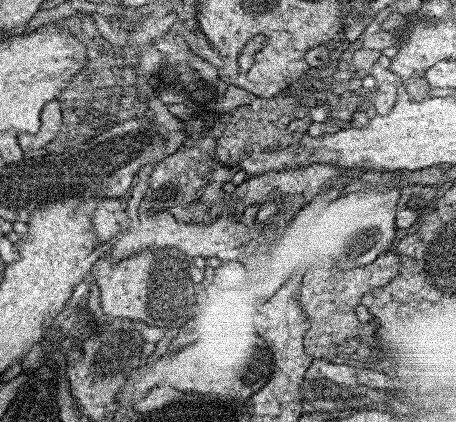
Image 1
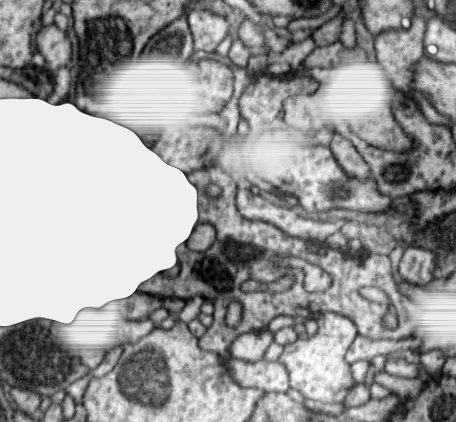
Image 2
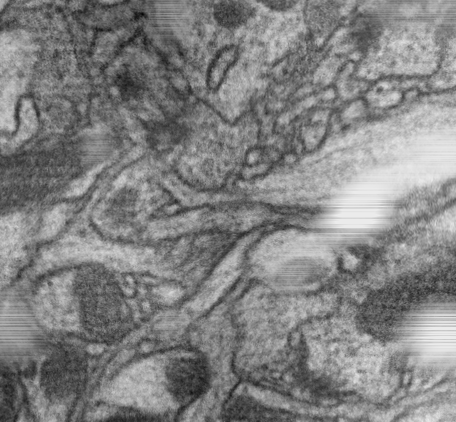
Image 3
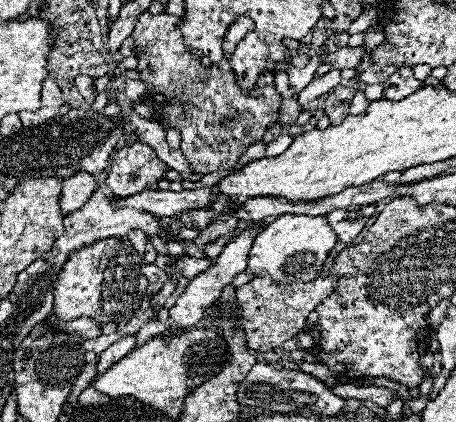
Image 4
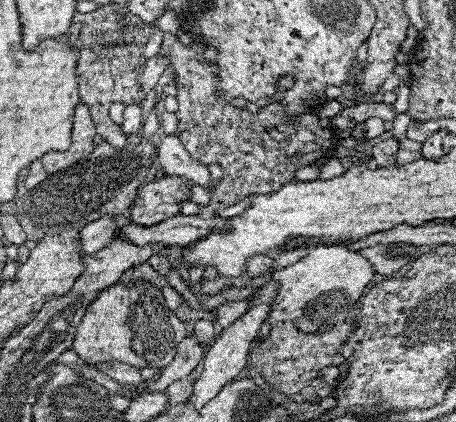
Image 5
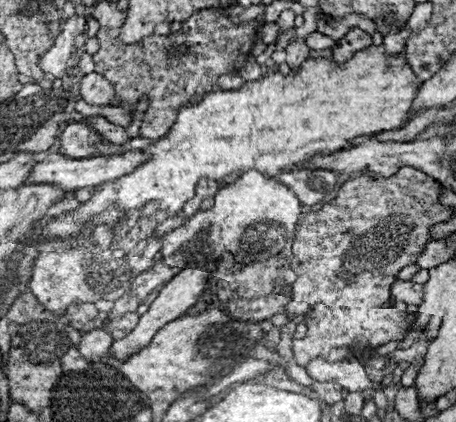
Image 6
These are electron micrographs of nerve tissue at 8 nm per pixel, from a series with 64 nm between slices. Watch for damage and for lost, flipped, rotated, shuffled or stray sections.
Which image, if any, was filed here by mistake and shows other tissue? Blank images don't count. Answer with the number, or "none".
2

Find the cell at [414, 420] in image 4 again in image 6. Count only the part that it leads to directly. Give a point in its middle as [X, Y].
[407, 405]

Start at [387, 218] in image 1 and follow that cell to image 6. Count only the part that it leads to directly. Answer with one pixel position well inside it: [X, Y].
[252, 221]

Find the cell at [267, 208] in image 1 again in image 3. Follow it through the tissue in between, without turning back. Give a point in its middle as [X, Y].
[204, 240]

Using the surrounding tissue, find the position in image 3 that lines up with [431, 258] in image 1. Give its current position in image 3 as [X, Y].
[372, 307]

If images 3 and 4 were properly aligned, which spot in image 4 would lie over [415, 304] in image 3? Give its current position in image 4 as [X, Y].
[421, 260]

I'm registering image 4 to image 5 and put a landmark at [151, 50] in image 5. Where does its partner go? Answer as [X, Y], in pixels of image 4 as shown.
[109, 27]

